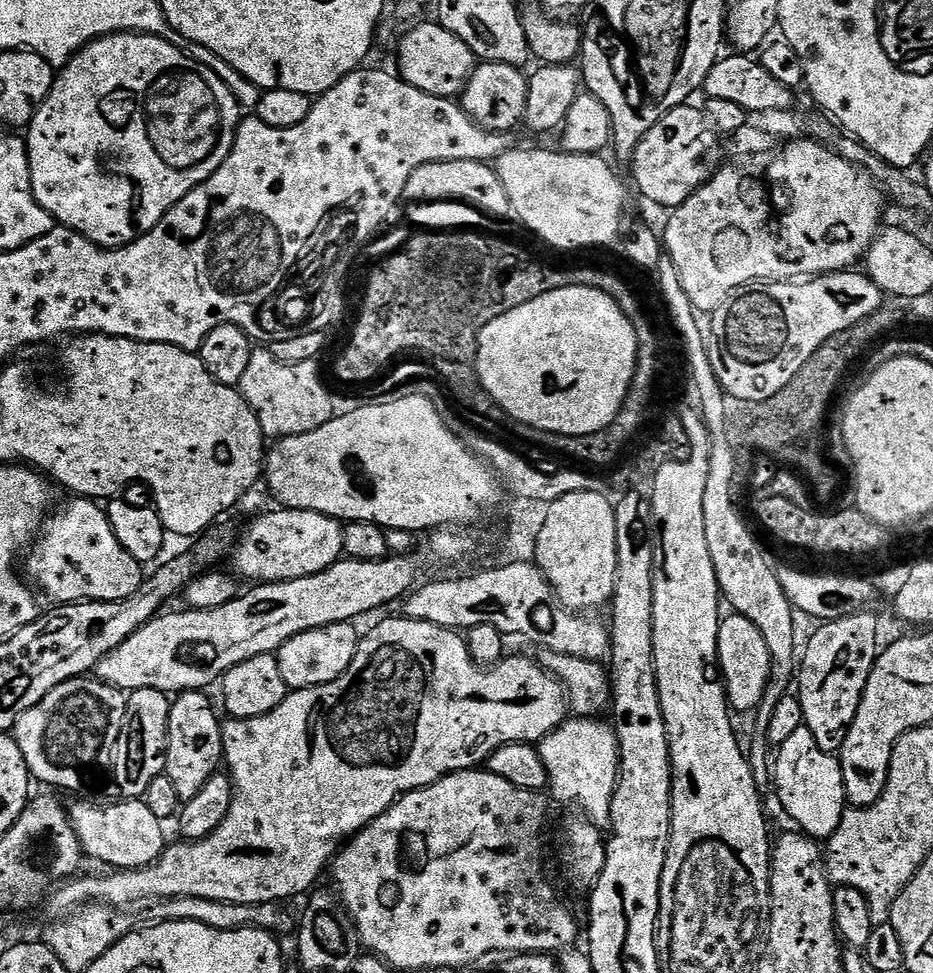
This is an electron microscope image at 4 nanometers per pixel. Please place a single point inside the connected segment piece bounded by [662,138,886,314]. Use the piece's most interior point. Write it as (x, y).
(826, 212)

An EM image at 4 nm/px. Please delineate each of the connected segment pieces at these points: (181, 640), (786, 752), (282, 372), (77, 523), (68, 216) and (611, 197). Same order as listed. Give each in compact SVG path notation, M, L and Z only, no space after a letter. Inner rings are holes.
M389 554L378 562L341 558L326 570L310 574L306 578L294 578L273 584L257 583L249 587L252 589L245 596L244 593L237 595L235 600L226 602L226 606L218 606L214 610L165 611L134 634L130 634L130 638L126 638L126 642L122 642L118 650L110 650L110 654L106 654L106 658L102 658L94 669L95 679L114 686L125 694L147 688L169 694L211 689L211 684L215 680L217 683L234 666L250 658L271 656L298 634L306 634L310 630L318 630L331 624L356 622L359 616L364 616L367 612L376 612L379 608L394 603L396 599L397 603L413 591L417 583L416 564L412 559L411 555L395 554Z
M802 726L776 749L776 796L795 827L817 842L827 842L838 830L846 807L839 759L818 746L811 730Z
M257 347L253 351L246 372L239 382L238 391L258 418L265 437L283 438L310 434L310 430L318 430L318 426L332 420L332 396L324 389L320 366L314 360L283 364L272 356L267 347Z
M72 498L72 501L60 513L58 512L45 523L40 535L36 537L27 553L28 561L26 561L27 556L23 561L27 583L41 597L42 595L49 596L53 600L51 603L59 606L89 600L98 602L125 600L140 591L146 579L145 569L126 552L125 547L115 537L114 527L111 525L107 511L97 501L91 498Z
M115 32L91 40L82 50L72 55L68 64L56 72L56 80L52 84L50 94L36 109L32 123L26 129L28 165L34 198L52 215L57 225L82 234L99 248L121 248L154 230L154 226L162 222L162 218L175 204L182 202L182 198L186 198L190 190L202 186L202 182L206 182L206 178L210 178L210 174L214 174L214 170L218 170L218 166L226 162L234 146L236 131L242 119L239 102L222 82L222 78L214 74L214 70L199 64L179 43L171 44L170 41L171 39L163 36L150 36L147 32Z
M512 146L509 147L507 152L504 152L494 161L494 167L498 178L502 178L502 186L506 186L506 194L510 194L510 206L512 207L515 219L520 219L530 231L537 232L550 247L604 248L607 244L614 243L616 239L618 239L617 241L621 239L620 227L624 224L624 203L628 200L628 192L624 189L623 182L616 177L615 170L603 160L604 158L605 157L600 154L594 156L579 156L573 152L565 152L563 150L551 152L548 148L516 148L516 146Z

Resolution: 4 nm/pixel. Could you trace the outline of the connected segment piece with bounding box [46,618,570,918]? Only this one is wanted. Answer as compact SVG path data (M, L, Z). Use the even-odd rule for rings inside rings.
M407 618L400 620L384 620L377 628L372 628L368 633L363 633L362 639L357 643L354 662L334 682L326 682L322 686L313 688L298 688L289 691L285 700L274 710L249 720L228 718L220 725L222 730L222 746L224 747L223 763L226 772L232 781L232 801L226 818L206 838L191 842L169 843L164 853L147 868L125 868L112 870L109 876L84 876L73 878L57 887L47 897L46 905L59 918L75 912L77 908L89 903L107 904L109 908L121 910L131 909L131 904L140 904L153 896L153 901L163 902L173 898L185 896L186 898L202 898L223 904L276 904L280 900L292 900L295 896L303 897L317 887L316 879L325 875L326 869L331 865L335 855L342 845L351 840L357 832L361 832L370 822L374 822L382 813L391 808L400 797L407 792L416 792L420 784L436 779L440 772L449 775L452 772L469 771L483 765L489 754L502 745L516 743L537 743L546 734L550 734L569 715L568 698L563 684L556 679L543 665L540 665L522 656L506 656L493 665L491 670L487 667L476 665L470 658L469 648L465 644L464 636L451 628L434 626L430 622L418 622Z

